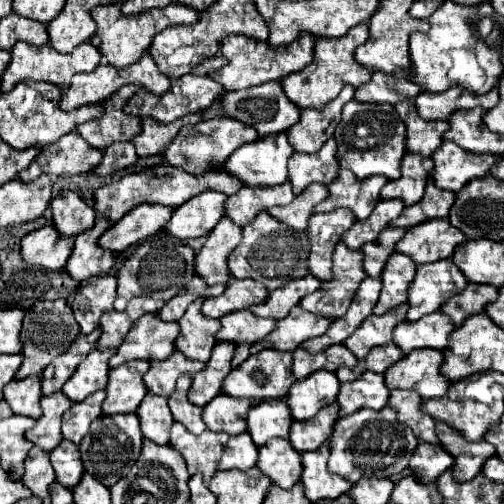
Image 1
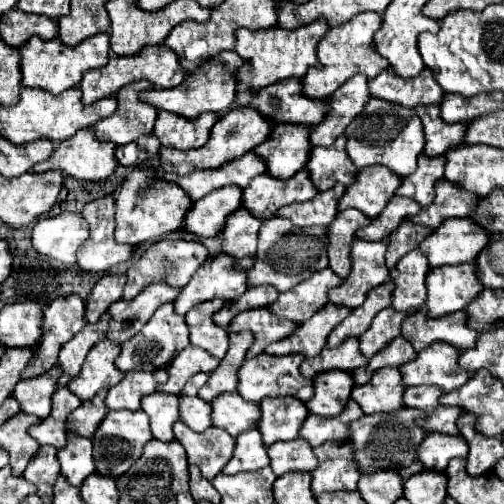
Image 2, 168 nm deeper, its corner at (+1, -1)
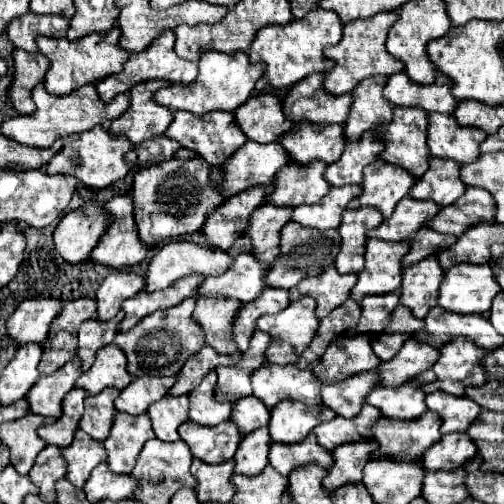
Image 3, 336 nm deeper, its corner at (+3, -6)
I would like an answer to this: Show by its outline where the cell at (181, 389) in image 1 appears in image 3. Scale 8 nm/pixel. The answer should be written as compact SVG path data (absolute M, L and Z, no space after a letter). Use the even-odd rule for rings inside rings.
M208 372L200 386L196 386L188 398L190 398L190 420L200 426L216 426L220 422L226 422L230 416L230 404L228 402L216 402L214 400L214 388L216 388L216 372Z

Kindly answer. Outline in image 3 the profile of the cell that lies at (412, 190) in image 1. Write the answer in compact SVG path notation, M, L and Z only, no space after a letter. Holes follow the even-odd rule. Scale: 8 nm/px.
M430 158L428 172L416 180L410 188L410 196L416 200L434 200L440 208L454 204L466 190L458 178L460 164L454 160Z

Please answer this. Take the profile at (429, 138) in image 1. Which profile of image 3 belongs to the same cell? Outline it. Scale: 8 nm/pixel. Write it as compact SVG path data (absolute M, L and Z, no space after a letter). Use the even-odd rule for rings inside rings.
M440 112L428 114L428 148L436 158L456 160L460 164L468 164L480 156L480 142L486 138L478 128L460 128L454 116L446 116Z

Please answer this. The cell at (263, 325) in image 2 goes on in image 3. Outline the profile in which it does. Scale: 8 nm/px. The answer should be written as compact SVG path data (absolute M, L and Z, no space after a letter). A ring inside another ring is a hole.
M300 298L300 300L290 302L290 306L284 312L260 316L260 320L256 322L258 330L264 330L272 338L266 348L266 354L264 354L266 364L294 364L300 358L300 354L304 352L306 344L312 340L312 336L316 334L316 328L318 328L314 308L316 308L316 304L312 298Z

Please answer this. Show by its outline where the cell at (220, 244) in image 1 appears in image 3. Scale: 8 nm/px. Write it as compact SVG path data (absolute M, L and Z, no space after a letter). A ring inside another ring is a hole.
M262 204L252 212L244 236L250 238L252 256L256 260L272 264L276 252L280 252L280 228L290 220L290 216L290 208L276 208L274 204Z

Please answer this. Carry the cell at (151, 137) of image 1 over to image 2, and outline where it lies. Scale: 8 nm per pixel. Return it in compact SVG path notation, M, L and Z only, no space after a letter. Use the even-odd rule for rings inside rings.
M160 111L154 135L160 139L162 145L170 145L176 149L196 149L208 141L210 129L216 121L218 121L216 113L198 115L196 119L178 119L178 115Z

